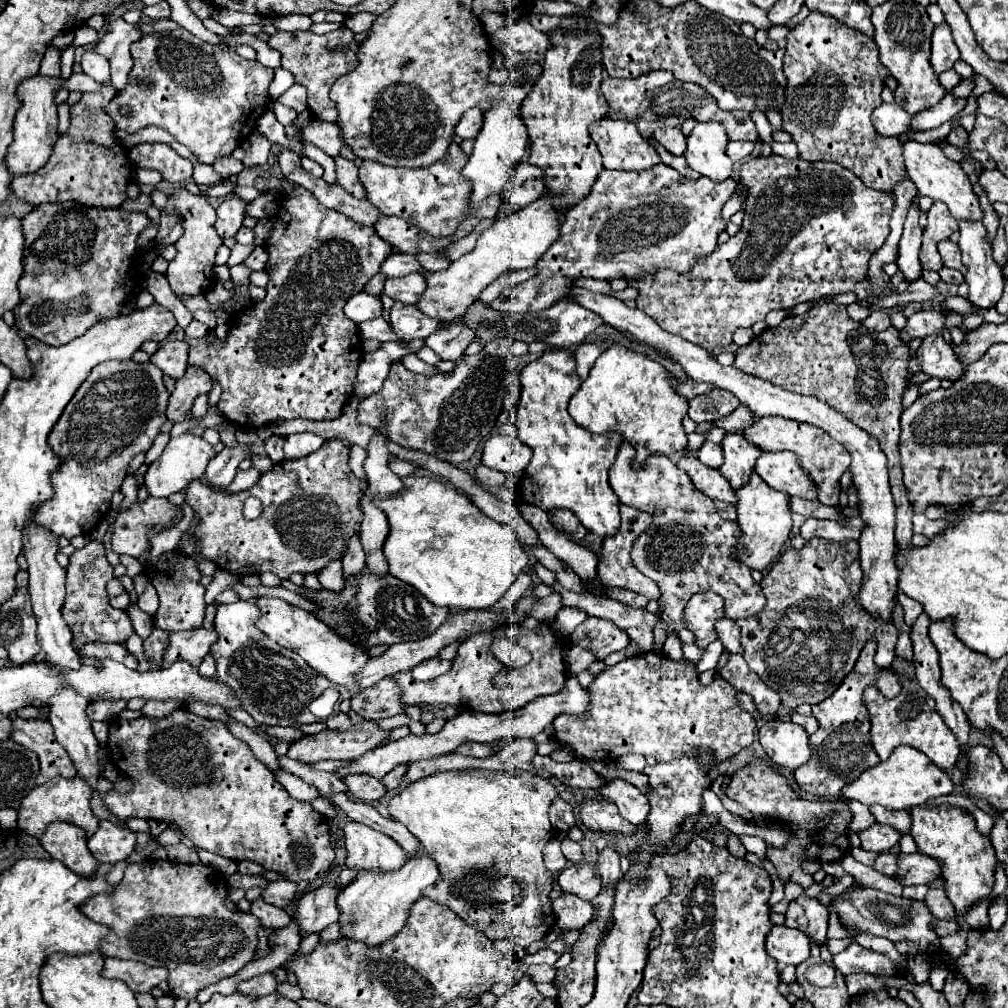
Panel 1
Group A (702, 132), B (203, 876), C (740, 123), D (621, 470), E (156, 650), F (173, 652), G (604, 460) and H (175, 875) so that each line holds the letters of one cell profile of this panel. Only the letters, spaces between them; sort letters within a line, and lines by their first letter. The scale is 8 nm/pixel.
A
B H
C
D
E
F
G

